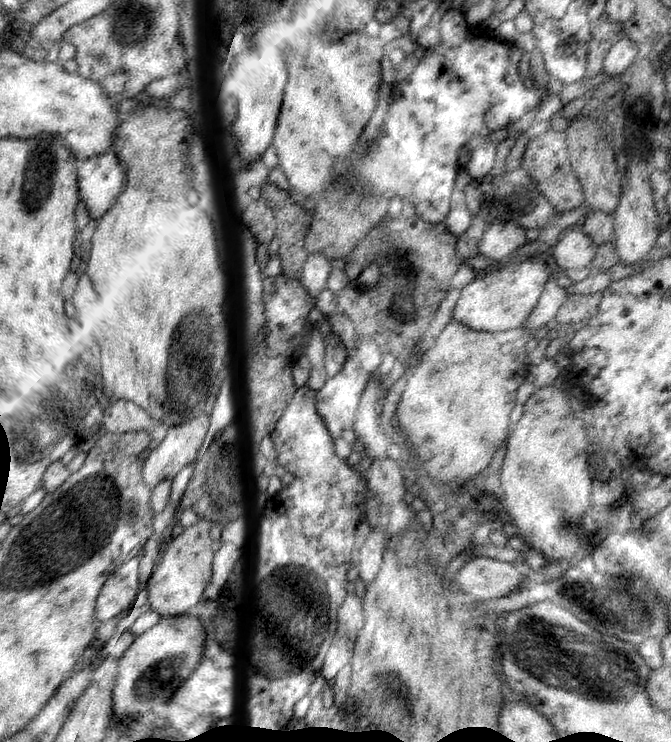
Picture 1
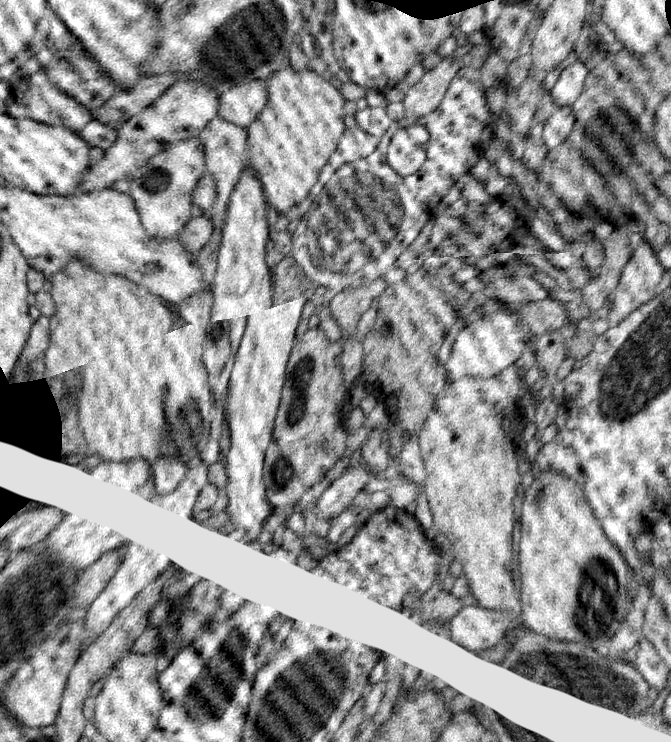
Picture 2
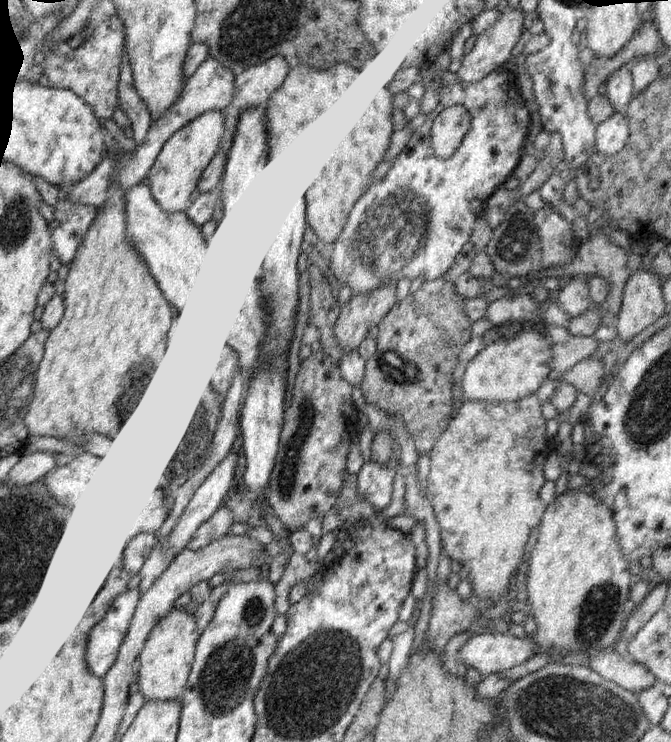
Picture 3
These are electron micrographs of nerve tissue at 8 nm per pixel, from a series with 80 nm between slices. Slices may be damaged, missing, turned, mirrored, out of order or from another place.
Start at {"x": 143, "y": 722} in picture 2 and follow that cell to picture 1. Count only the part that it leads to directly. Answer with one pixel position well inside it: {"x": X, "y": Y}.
{"x": 186, "y": 565}

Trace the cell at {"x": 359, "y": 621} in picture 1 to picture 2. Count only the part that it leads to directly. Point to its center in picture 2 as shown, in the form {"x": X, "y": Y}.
{"x": 348, "y": 731}

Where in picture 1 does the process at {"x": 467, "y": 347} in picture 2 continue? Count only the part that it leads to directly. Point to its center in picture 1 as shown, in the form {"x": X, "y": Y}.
{"x": 498, "y": 304}

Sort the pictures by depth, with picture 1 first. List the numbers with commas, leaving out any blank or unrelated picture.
1, 3, 2

